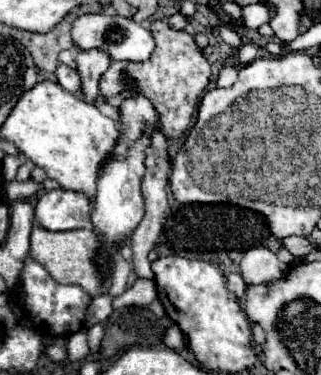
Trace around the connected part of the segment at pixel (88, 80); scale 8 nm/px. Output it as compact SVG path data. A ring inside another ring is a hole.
M102 48L78 50L76 64L78 64L78 74L82 78L82 92L84 92L86 100L90 100L90 102L96 100L100 76L108 70L110 62L112 62L112 58Z

